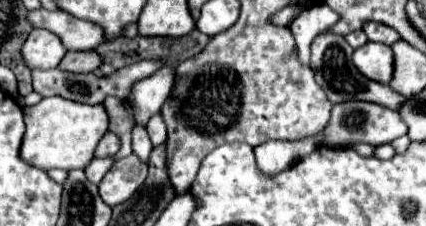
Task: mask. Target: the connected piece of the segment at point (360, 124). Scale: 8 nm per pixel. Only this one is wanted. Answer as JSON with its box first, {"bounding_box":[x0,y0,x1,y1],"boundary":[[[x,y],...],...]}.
{"bounding_box":[322,100,406,148],"boundary":[[[350,100],[350,102],[342,102],[342,104],[332,106],[330,120],[324,128],[322,146],[346,148],[346,146],[354,146],[354,144],[360,144],[360,142],[380,146],[380,144],[388,144],[394,138],[404,136],[404,134],[406,134],[406,124],[402,122],[402,118],[398,118],[396,110],[390,110],[386,106],[378,106],[378,104],[372,104],[372,102]]]}

